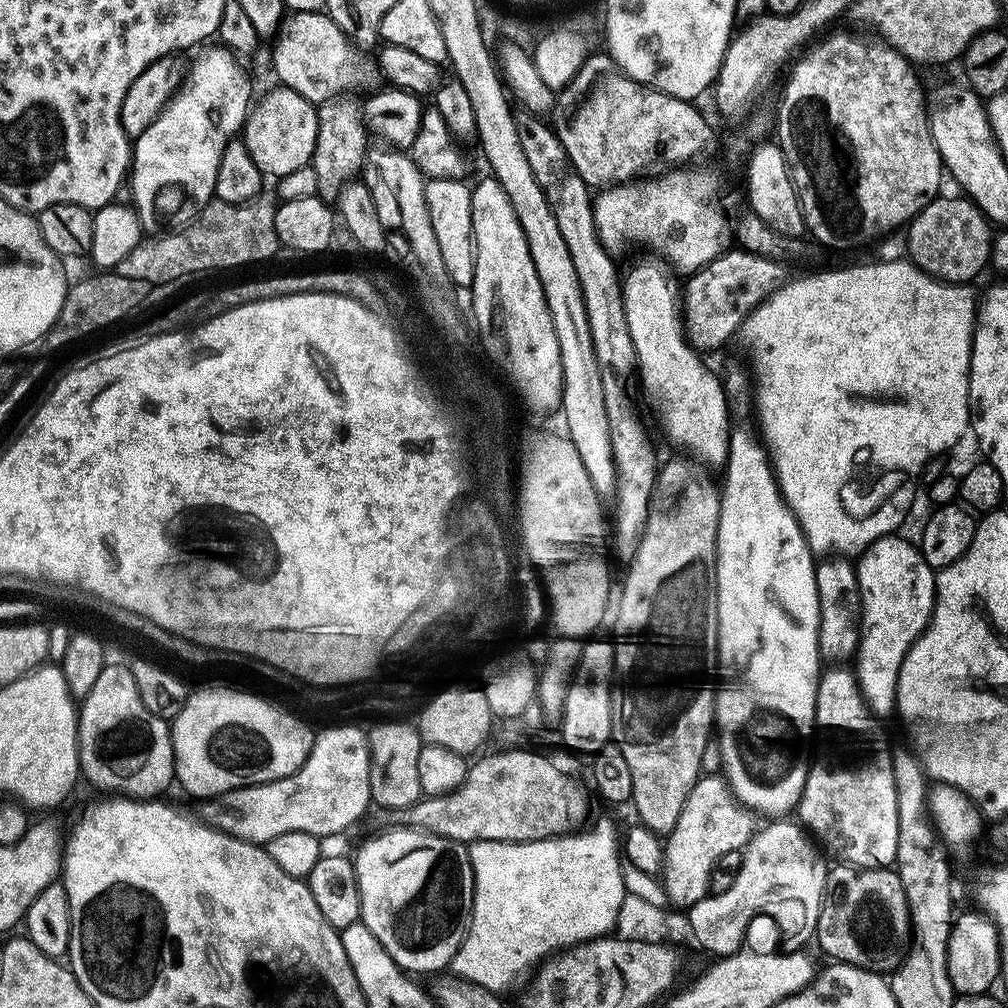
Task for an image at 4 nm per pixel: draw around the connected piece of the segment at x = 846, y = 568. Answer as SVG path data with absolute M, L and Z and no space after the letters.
M844 558L821 559L816 564L816 589L821 661L828 666L847 665L855 657L856 647L860 644L860 587L855 567Z

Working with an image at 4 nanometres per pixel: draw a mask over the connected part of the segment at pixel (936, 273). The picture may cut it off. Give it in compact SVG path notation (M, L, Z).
M937 198L931 200L929 204L919 212L914 219L907 225L908 232L908 253L907 259L915 264L920 271L925 272L933 280L943 280L945 284L963 284L967 285L968 280L972 280L980 271L984 264L990 260L990 221L981 214L980 209L967 198L960 200L944 200Z

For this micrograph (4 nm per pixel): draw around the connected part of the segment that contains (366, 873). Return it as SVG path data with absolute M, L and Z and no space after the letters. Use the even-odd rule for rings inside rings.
M393 827L373 840L368 840L354 856L356 881L360 891L360 920L382 942L390 958L405 973L439 973L452 963L454 954L462 946L472 920L472 899L476 893L476 878L472 874L472 860L463 843L421 832L415 828Z

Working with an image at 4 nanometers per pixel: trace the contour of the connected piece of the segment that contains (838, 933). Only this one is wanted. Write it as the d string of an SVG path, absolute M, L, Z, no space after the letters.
M836 866L833 867L828 874L828 882L824 894L824 905L820 908L820 917L818 918L818 926L816 927L816 935L814 937L815 943L820 943L820 948L826 955L832 956L833 961L841 964L849 964L855 968L861 968L867 972L878 972L881 974L891 974L899 968L905 956L908 955L908 950L912 946L914 933L912 931L912 913L908 908L908 898L904 893L904 887L900 881L899 871L889 870L888 868L862 868L855 866Z

